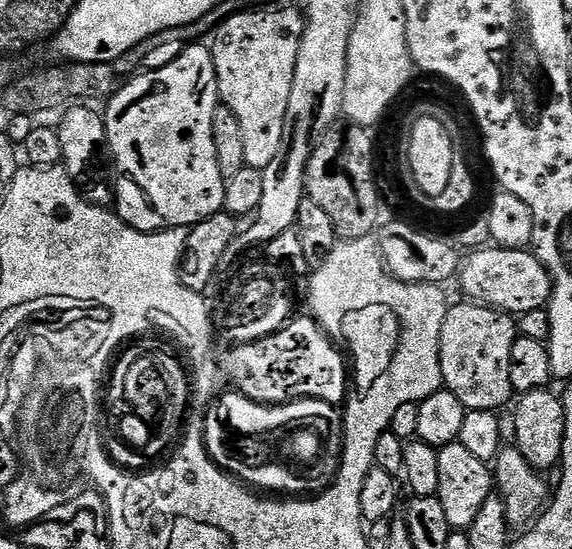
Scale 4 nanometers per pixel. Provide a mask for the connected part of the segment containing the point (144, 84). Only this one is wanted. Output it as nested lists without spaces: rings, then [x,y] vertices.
[[[192,43],[190,46],[184,47],[175,60],[169,62],[168,65],[161,69],[151,72],[143,72],[130,77],[126,81],[124,88],[121,86],[114,89],[115,97],[107,104],[107,112],[103,116],[103,125],[107,131],[107,152],[110,159],[119,167],[119,172],[125,179],[131,180],[131,184],[136,188],[135,193],[127,192],[124,196],[116,195],[113,200],[114,207],[117,209],[117,215],[120,220],[129,228],[135,228],[139,232],[161,232],[164,228],[186,228],[188,230],[200,224],[205,218],[209,218],[213,214],[224,211],[223,203],[225,202],[225,181],[221,170],[217,166],[217,146],[213,142],[213,118],[215,117],[216,108],[220,107],[219,87],[217,86],[217,78],[215,77],[215,67],[213,66],[213,58],[211,57],[210,47],[204,46],[202,43]]]

